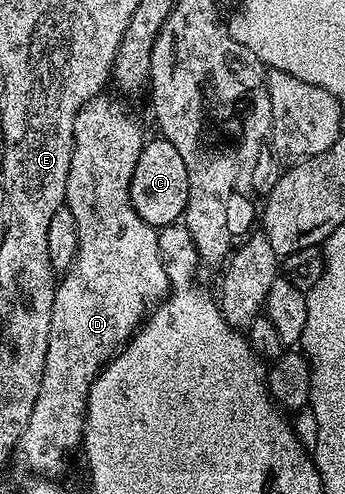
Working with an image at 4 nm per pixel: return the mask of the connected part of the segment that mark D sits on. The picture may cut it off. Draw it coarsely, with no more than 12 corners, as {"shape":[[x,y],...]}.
{"shape":[[119,99],[77,113],[79,240],[18,458],[59,477],[87,394],[169,294]]}

